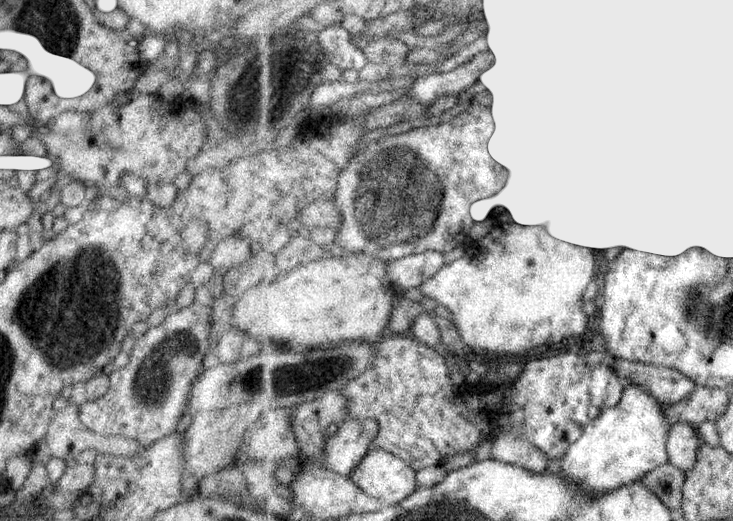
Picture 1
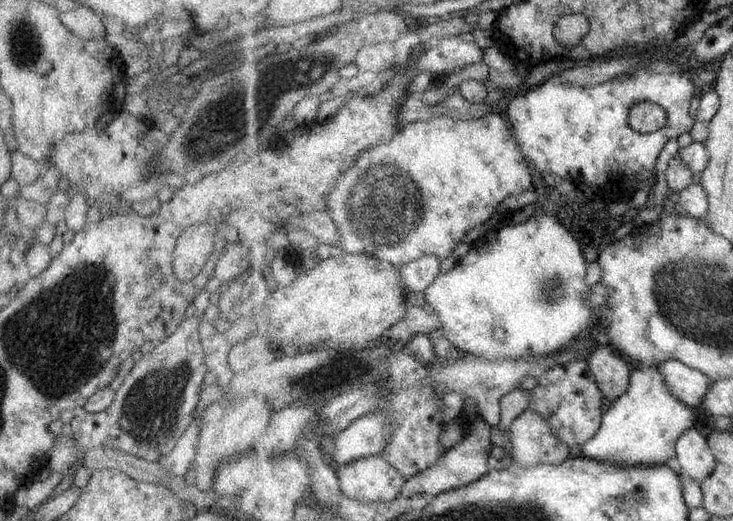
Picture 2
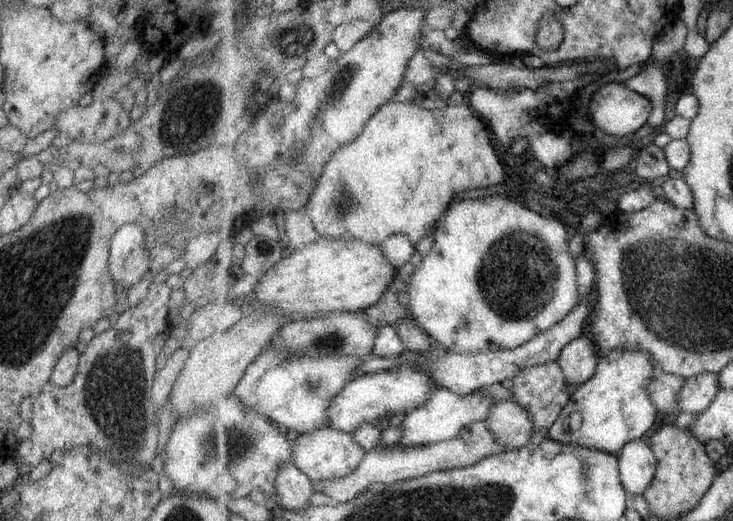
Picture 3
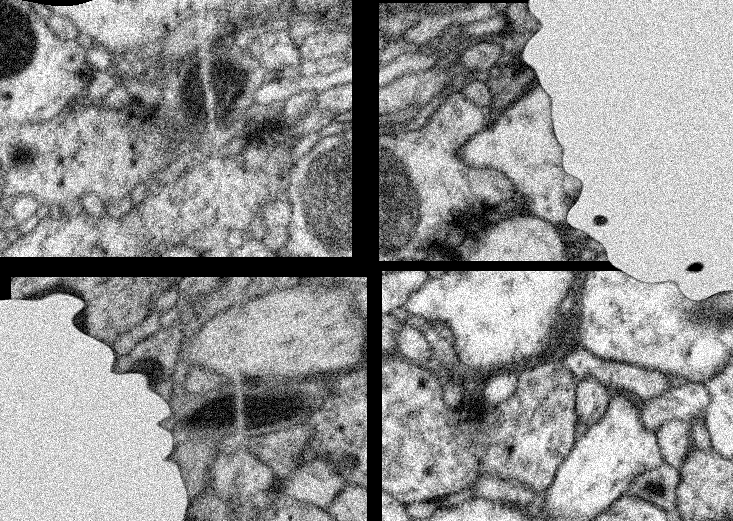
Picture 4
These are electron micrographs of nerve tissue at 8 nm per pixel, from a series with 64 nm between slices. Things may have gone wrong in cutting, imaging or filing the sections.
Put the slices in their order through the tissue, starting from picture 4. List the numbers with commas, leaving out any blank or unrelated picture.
4, 1, 2, 3

